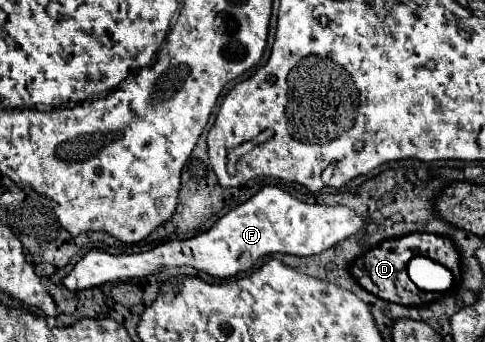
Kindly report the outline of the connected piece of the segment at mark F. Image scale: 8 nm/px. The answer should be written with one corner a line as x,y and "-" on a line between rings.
262,187
252,199
220,217
212,229
196,237
160,243
150,251
136,255
108,255
94,249
74,265
74,269
62,279
62,285
70,291
78,291
98,287
102,283
144,279
160,273
164,267
194,267
196,271
204,271
214,279
228,279
236,273
248,271
264,255
318,255
320,251
334,247
342,239
348,239
348,235
360,231
360,225
364,225
364,219
348,207
308,205
278,187

